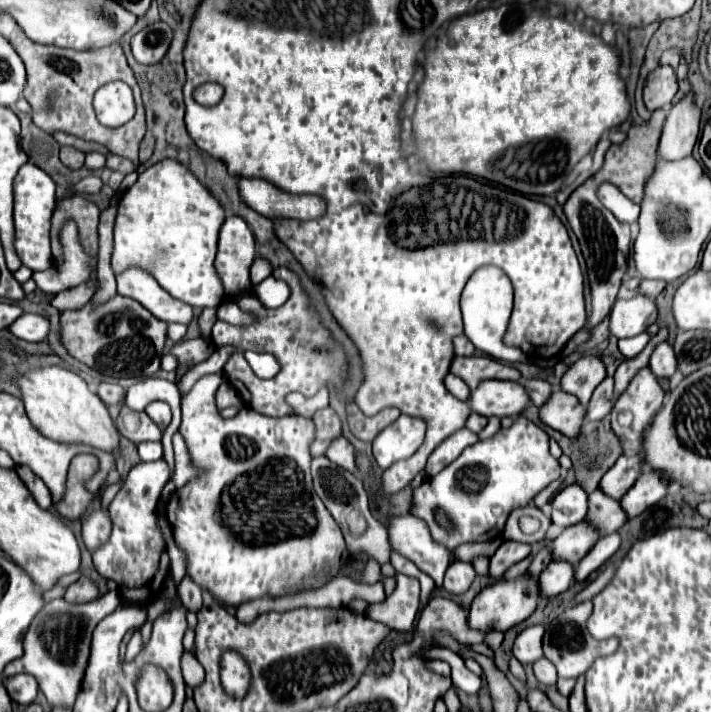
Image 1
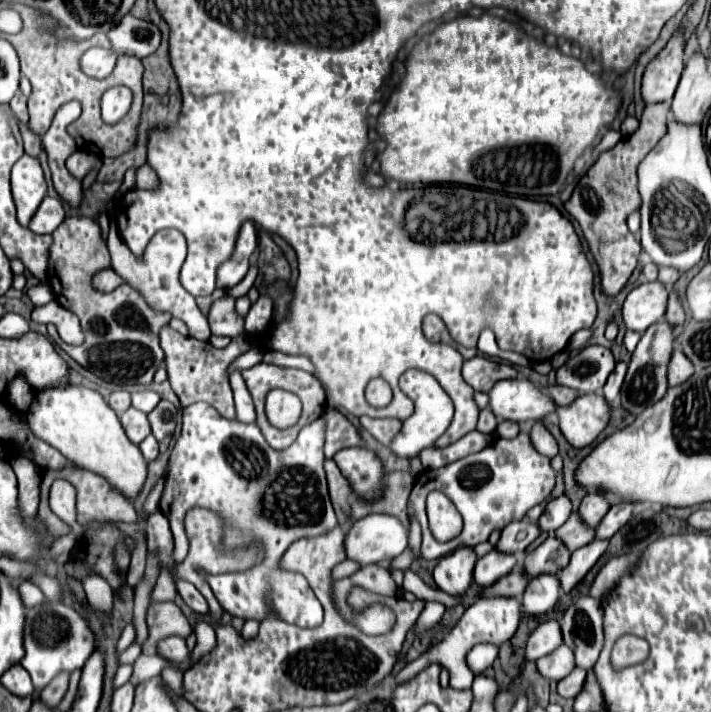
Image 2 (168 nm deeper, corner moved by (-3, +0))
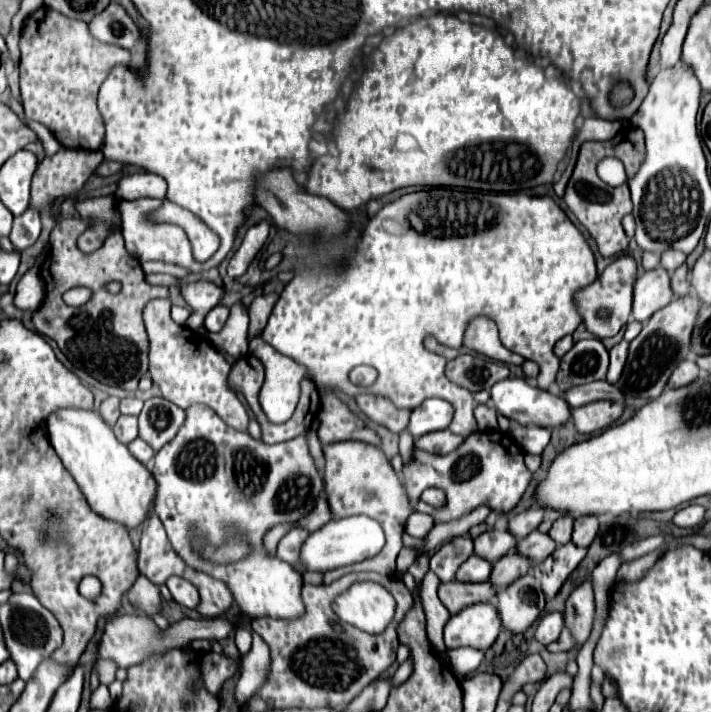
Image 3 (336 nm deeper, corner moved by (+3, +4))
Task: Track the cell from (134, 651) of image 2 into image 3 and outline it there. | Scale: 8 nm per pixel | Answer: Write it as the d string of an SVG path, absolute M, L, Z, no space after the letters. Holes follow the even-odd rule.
M96 660L96 664L94 664L94 668L96 668L96 672L98 672L98 678L100 678L100 684L110 684L110 682L114 682L114 674L116 674L116 670L118 670L118 666L114 664L114 662L98 662Z

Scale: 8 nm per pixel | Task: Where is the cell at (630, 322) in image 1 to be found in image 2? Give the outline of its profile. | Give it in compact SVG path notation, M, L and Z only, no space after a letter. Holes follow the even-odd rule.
M644 282L636 286L622 306L624 326L632 332L646 332L664 316L666 302L668 290L660 282Z

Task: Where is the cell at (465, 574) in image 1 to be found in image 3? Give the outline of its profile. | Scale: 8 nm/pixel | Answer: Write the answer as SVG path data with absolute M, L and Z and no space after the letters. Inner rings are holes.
M468 536L454 538L430 558L430 570L434 570L442 582L450 582L454 580L458 566L470 556L472 556L472 540Z

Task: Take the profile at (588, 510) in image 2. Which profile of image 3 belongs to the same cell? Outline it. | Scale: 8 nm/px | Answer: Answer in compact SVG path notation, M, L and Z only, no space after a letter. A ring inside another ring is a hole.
M568 514L560 516L560 518L554 522L554 526L550 528L548 536L550 536L556 544L560 544L560 546L566 544L566 542L572 538L572 516L568 516Z

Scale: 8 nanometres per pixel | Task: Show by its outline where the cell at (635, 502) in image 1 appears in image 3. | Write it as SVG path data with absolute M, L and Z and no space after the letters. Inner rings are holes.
M578 516L578 518L574 518L572 542L578 548L588 548L596 536L596 530L598 530L598 518L596 516Z

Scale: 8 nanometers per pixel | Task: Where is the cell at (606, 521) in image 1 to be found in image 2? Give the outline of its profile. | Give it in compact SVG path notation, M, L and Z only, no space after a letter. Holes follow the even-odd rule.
M576 512L576 514L572 514L572 516L568 518L568 522L566 522L564 526L560 526L560 528L556 530L556 536L562 538L562 540L566 542L566 546L570 546L570 550L578 550L578 548L590 544L590 542L596 538L596 528L588 526L588 524L580 518L580 514Z

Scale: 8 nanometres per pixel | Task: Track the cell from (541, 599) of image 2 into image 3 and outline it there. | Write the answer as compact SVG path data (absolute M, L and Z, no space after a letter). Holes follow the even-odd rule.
M532 574L512 582L508 588L498 590L498 614L502 626L512 634L526 632L540 612L544 610L544 594Z

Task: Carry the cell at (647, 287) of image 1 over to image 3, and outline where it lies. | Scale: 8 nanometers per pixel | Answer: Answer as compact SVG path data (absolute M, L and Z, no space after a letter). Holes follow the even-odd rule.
M666 250L662 254L662 268L666 268L672 274L672 270L676 270L680 264L684 264L684 260L686 260L686 254L682 254L680 250Z

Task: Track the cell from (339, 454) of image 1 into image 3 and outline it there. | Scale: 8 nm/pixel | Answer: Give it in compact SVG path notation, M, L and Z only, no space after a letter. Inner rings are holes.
M346 440L346 442L336 442L330 446L324 446L324 490L328 496L328 506L332 512L332 518L346 518L346 516L356 516L364 514L380 522L386 534L386 546L376 558L368 558L358 564L350 564L344 568L328 570L324 572L324 584L330 584L338 578L342 578L348 572L358 572L358 570L374 570L380 574L392 574L396 572L396 556L402 548L402 534L404 534L404 524L408 516L412 514L412 504L410 498L402 486L402 480L396 476L394 468L390 466L390 460L384 456L384 452L378 446L364 444L358 440Z

